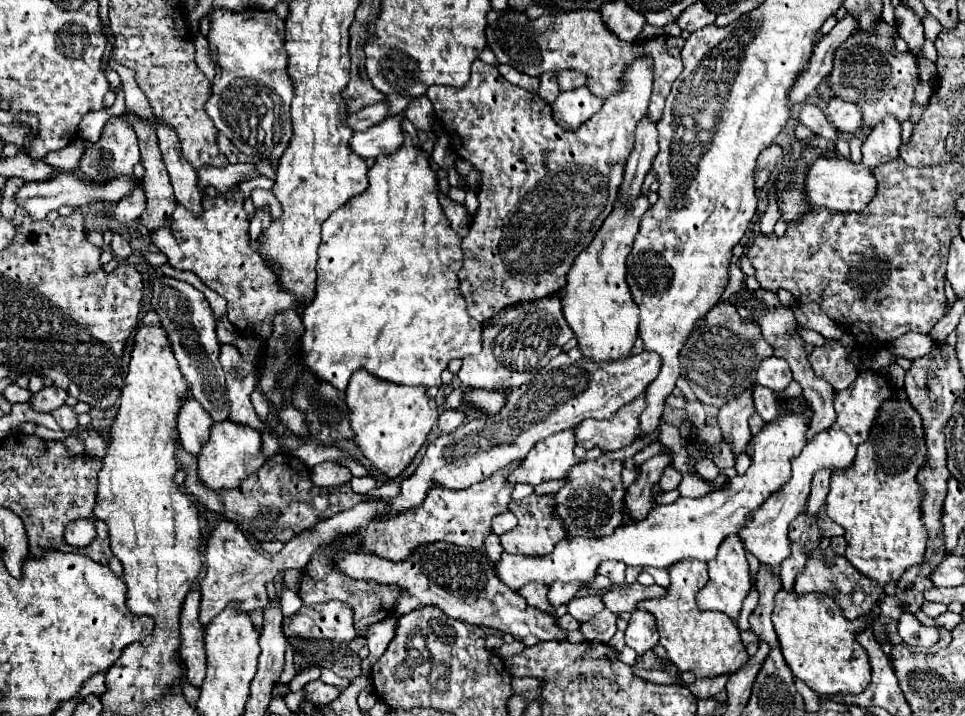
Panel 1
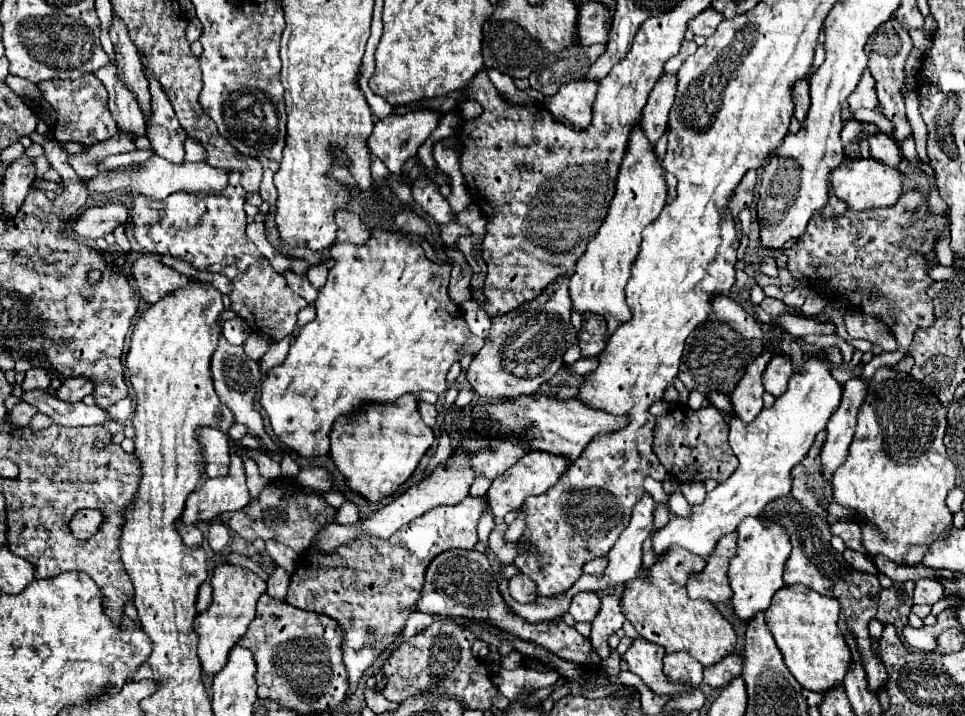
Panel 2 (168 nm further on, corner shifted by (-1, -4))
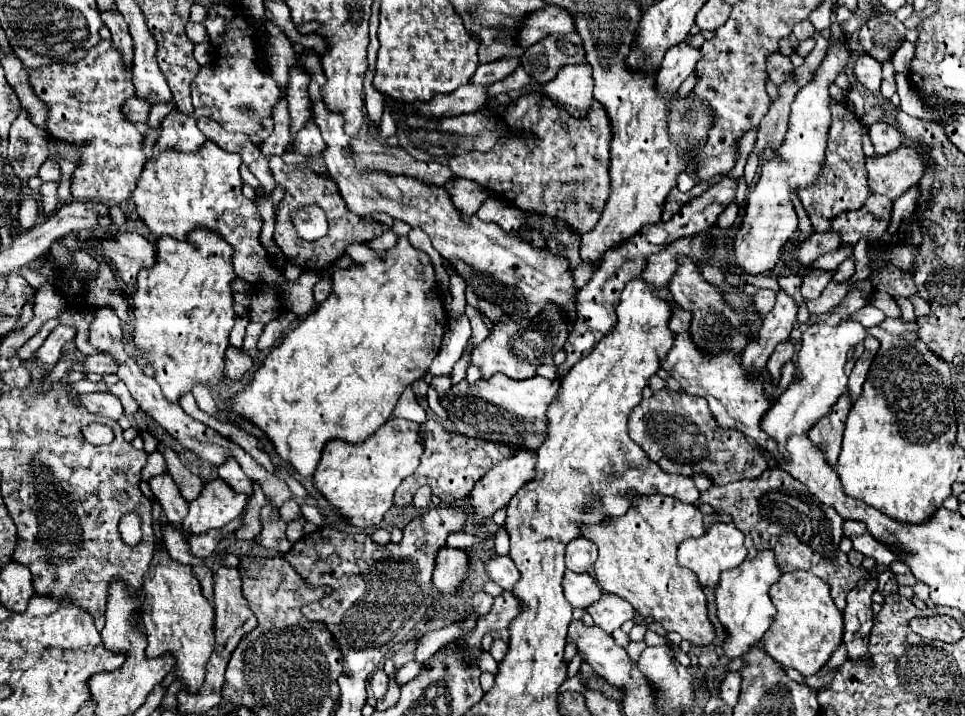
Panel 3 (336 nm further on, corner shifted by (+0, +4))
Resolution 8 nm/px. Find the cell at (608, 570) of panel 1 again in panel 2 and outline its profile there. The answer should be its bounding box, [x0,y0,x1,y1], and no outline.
[582,557,608,575]

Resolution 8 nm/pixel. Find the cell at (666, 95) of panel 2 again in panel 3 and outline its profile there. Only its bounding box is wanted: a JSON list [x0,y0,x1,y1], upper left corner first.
[655,41,701,95]

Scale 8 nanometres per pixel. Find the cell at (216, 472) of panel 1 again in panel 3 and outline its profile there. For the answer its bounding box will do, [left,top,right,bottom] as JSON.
[183,479,245,535]

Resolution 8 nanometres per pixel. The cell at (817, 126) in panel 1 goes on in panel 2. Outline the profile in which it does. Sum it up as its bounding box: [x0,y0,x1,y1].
[792,79,810,121]

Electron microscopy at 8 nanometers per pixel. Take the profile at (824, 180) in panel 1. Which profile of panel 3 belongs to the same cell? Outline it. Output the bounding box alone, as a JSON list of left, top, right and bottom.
[865,147,925,199]

